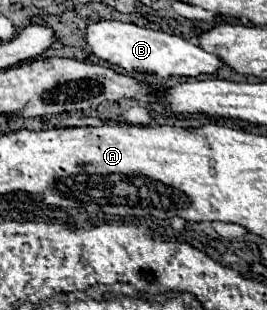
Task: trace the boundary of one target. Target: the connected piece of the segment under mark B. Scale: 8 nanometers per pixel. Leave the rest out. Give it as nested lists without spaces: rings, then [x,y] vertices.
[[[99,21],[87,27],[87,43],[95,57],[113,63],[127,73],[155,73],[159,77],[197,77],[203,73],[215,73],[221,59],[213,53],[203,51],[199,45],[185,41],[163,31],[153,31],[121,21]]]

